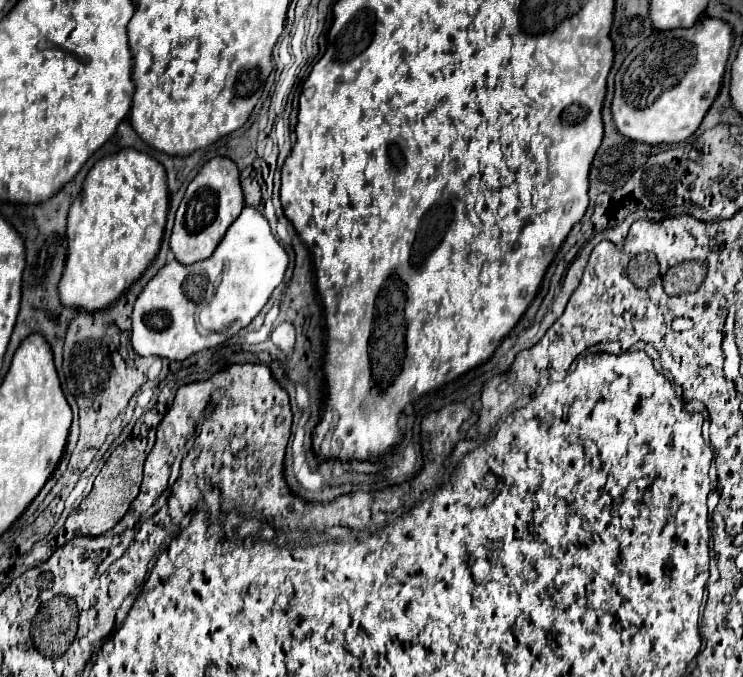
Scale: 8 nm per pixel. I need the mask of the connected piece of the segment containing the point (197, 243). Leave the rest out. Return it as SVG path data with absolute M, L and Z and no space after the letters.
M214 157L210 159L200 173L192 179L192 183L186 189L186 195L178 207L170 249L174 257L182 265L190 265L196 261L202 261L214 253L222 237L226 235L230 223L240 215L244 205L240 179L238 179L238 167L228 157Z

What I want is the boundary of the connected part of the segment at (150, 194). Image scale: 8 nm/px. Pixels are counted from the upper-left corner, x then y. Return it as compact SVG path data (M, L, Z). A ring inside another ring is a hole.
M122 149L100 159L84 179L82 191L74 199L68 215L68 257L60 281L60 299L66 307L100 311L110 307L154 261L160 251L168 213L168 185L164 167L134 149Z

